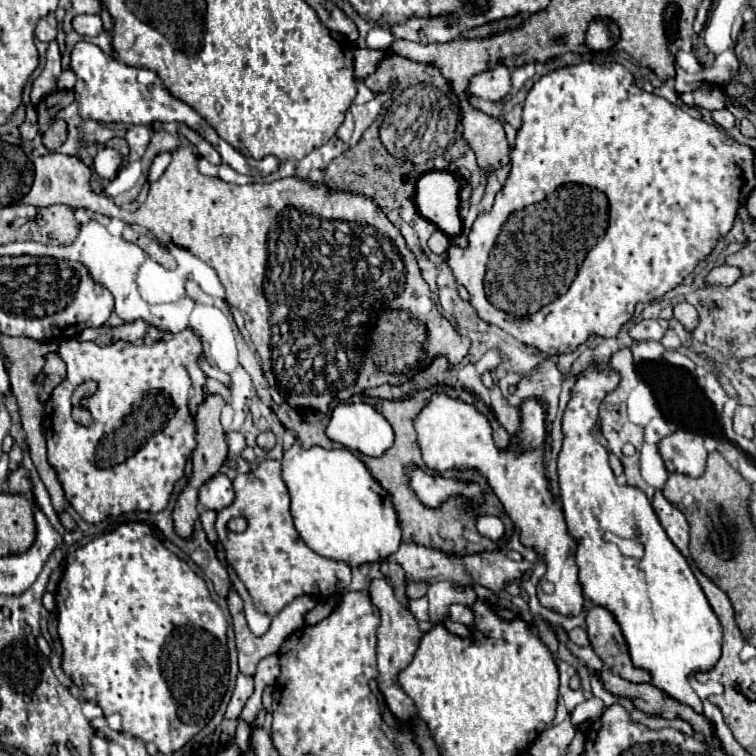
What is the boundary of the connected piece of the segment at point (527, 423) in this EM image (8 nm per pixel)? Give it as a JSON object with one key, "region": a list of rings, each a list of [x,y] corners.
{"region":[[[433,394],[431,400],[415,418],[417,442],[423,452],[425,464],[435,472],[447,470],[479,470],[495,496],[503,504],[507,516],[519,530],[519,540],[523,546],[533,548],[535,554],[547,564],[543,584],[549,582],[553,590],[547,594],[539,590],[539,602],[559,614],[571,616],[579,614],[585,596],[579,584],[579,568],[575,562],[575,538],[571,536],[561,500],[549,488],[549,480],[543,466],[543,444],[547,440],[547,404],[543,398],[527,398],[521,404],[519,418],[519,442],[499,450],[493,442],[491,424],[485,414],[481,414],[473,404],[461,398],[451,398],[447,394]]]}

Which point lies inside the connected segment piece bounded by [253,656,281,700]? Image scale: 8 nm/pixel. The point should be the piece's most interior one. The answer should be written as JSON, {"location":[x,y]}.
{"location":[268,672]}

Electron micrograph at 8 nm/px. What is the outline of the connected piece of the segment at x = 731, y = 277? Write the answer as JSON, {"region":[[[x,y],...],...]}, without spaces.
{"region":[[[721,264],[715,266],[707,276],[705,276],[705,286],[733,286],[739,278],[743,276],[741,268],[737,266],[729,266],[729,264]]]}

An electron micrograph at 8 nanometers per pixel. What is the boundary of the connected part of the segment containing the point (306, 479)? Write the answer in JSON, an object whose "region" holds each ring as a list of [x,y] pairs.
{"region":[[[295,442],[283,452],[281,462],[295,528],[311,550],[353,566],[385,560],[399,548],[401,532],[391,496],[353,452],[345,448],[303,448]]]}

